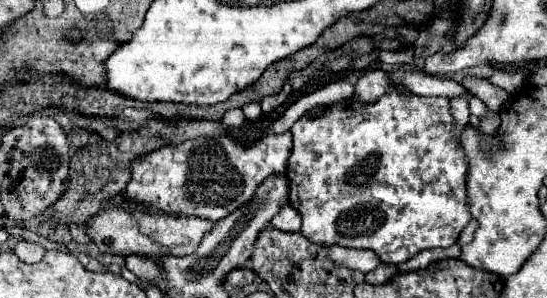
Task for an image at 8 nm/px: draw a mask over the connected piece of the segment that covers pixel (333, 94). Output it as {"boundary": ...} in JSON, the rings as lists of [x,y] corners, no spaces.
{"boundary":[[[339,79],[339,81],[331,81],[307,95],[303,95],[301,99],[297,99],[293,105],[289,105],[289,109],[273,123],[271,131],[289,131],[293,127],[293,123],[305,115],[311,107],[315,105],[333,105],[333,103],[339,103],[343,99],[349,99],[351,95],[355,93],[355,85],[345,81],[345,79]]]}

